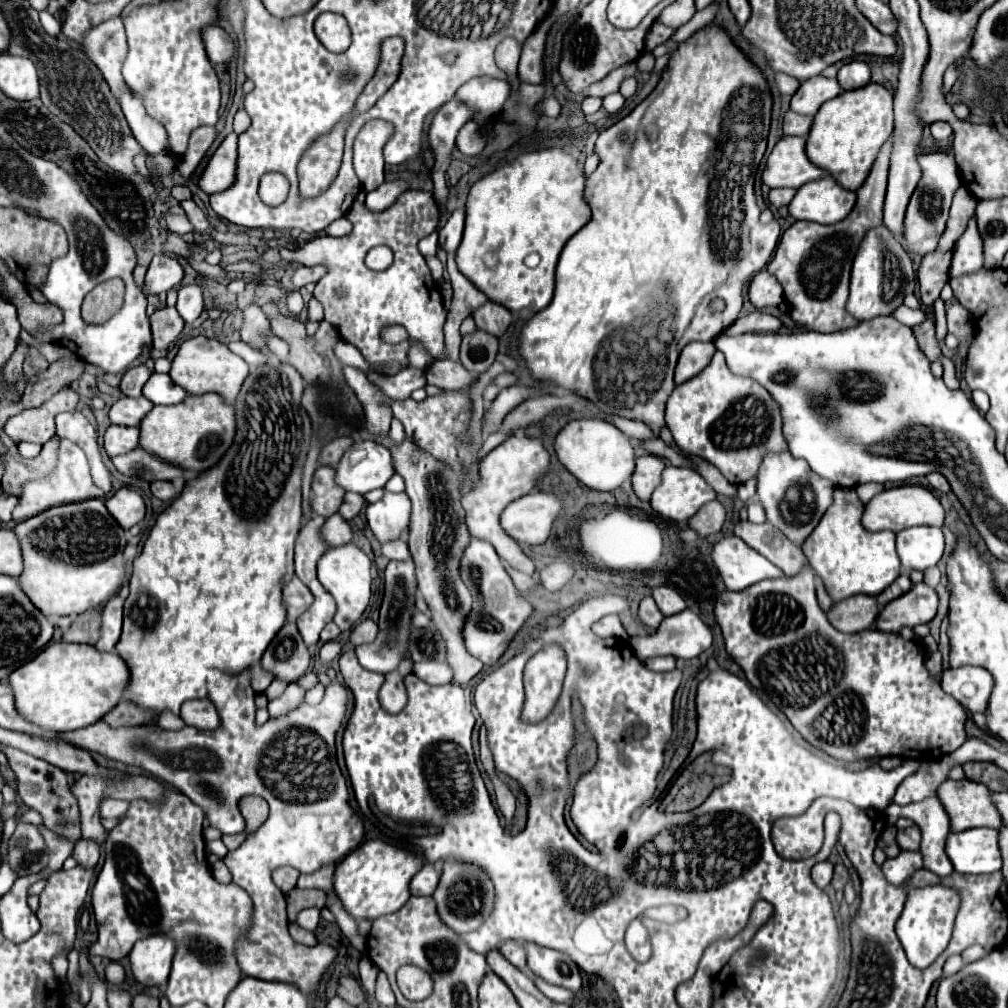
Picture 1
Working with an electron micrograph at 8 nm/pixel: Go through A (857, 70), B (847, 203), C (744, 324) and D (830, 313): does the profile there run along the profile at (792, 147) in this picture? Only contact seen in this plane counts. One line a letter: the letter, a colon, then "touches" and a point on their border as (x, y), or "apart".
A: apart
B: touches (811, 181)
C: apart
D: apart

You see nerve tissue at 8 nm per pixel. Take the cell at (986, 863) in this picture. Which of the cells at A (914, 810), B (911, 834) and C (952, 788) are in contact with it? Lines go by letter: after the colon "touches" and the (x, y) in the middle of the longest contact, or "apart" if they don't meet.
A: touches (947, 853)
B: apart
C: touches (975, 827)

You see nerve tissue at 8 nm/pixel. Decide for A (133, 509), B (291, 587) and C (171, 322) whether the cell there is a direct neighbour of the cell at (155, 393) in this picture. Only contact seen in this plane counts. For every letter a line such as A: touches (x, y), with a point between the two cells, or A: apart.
A: apart
B: apart
C: apart

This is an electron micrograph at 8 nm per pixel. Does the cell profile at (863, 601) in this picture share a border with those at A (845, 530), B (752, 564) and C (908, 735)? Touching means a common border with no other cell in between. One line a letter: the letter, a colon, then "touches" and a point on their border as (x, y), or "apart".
A: touches (856, 594)
B: apart
C: touches (844, 631)

